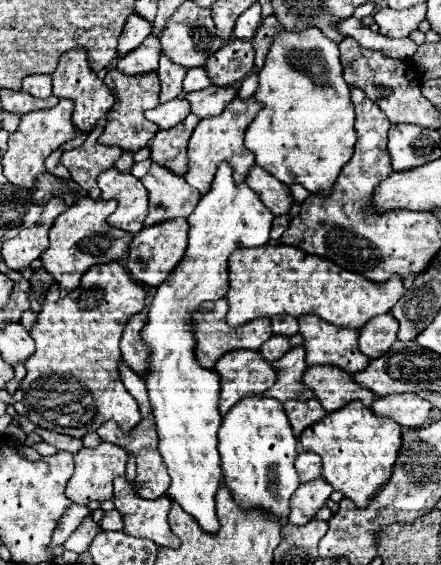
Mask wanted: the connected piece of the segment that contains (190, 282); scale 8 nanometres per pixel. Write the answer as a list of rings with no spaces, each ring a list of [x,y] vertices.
[[[222,164],[208,194],[200,198],[196,210],[188,216],[190,232],[186,254],[166,282],[158,286],[148,310],[148,322],[140,332],[142,342],[150,350],[144,382],[154,408],[160,438],[158,450],[172,478],[168,496],[194,516],[206,532],[218,532],[220,528],[214,508],[214,494],[222,480],[216,438],[222,424],[218,410],[220,380],[214,368],[204,368],[196,360],[192,314],[198,312],[202,302],[220,300],[228,294],[228,256],[238,248],[264,246],[270,240],[272,220],[274,214],[262,204],[258,194],[244,182],[234,184],[230,166]]]

